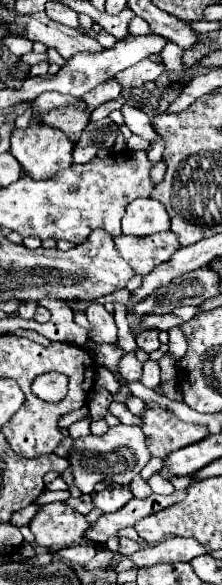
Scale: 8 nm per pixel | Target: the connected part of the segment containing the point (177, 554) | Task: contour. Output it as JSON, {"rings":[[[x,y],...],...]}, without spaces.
{"rings":[[[170,537],[152,547],[136,551],[134,555],[130,555],[130,559],[136,567],[150,567],[158,563],[178,563],[179,561],[189,563],[198,555],[204,555],[204,547],[196,539]]]}

